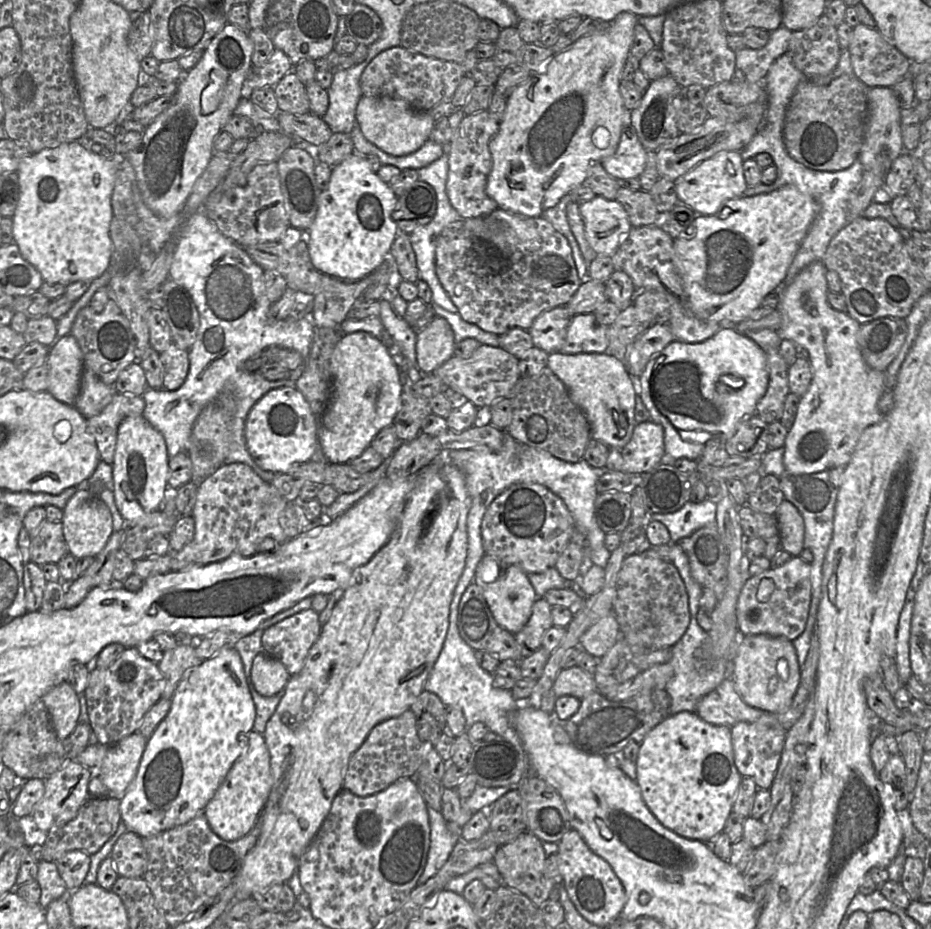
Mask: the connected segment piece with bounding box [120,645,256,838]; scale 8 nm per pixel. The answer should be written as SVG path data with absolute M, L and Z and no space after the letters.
M233 645L224 646L216 655L191 668L178 683L166 717L148 738L135 778L120 801L121 819L127 830L146 838L186 824L203 813L232 765L243 753L239 734L253 730L255 716L243 663Z

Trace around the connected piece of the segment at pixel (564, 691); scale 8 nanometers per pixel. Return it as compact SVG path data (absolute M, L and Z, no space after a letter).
M578 666L561 669L551 689L557 698L569 695L579 700L597 690L593 675Z

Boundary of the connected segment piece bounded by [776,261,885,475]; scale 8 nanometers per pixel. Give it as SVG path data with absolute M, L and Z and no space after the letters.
M815 261L803 268L796 277L787 286L781 286L779 303L777 310L781 315L781 326L777 331L782 339L788 339L793 341L796 346L802 346L809 352L809 362L812 366L812 380L808 391L800 398L798 411L793 423L793 426L788 430L785 440L785 453L783 457L783 463L787 474L791 475L802 475L822 472L827 469L836 467L846 467L850 462L852 455L856 449L857 443L863 431L870 426L873 426L883 420L884 416L878 409L878 400L885 391L885 372L877 371L870 368L864 361L859 344L858 344L858 333L861 324L852 318L848 313L837 311L833 309L827 300L828 286L826 280L827 268L822 261Z

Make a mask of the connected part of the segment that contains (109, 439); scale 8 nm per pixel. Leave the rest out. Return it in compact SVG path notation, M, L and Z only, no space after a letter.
M117 393L99 414L87 419L87 430L95 439L102 461L114 461L120 423L126 417L143 415L144 409L142 396Z

